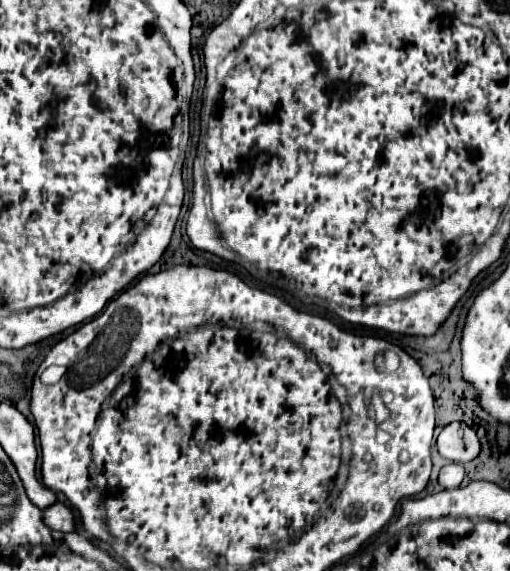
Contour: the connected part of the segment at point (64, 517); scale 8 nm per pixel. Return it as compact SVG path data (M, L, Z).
M56 503L48 509L44 509L44 521L48 527L52 527L54 531L62 531L62 533L70 533L76 529L76 523L74 523L74 515L72 511L62 505L62 503Z

